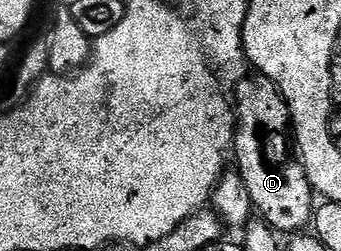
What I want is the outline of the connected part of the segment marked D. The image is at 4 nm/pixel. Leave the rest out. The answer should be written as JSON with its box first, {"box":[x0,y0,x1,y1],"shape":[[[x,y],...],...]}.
{"box":[234,78,314,233],"shape":[[[255,78],[242,80],[236,87],[236,99],[234,95],[234,114],[238,120],[234,163],[236,159],[235,166],[259,218],[277,233],[300,233],[314,219],[312,184],[308,181],[303,163],[290,146],[290,120],[284,98],[269,79]]]}

